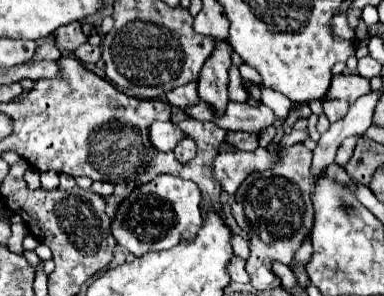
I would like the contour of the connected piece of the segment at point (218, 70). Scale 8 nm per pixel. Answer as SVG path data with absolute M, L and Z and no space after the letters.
M217 41L213 55L201 69L199 75L199 97L207 101L215 113L223 113L227 107L227 71L231 67L231 45L227 41Z

